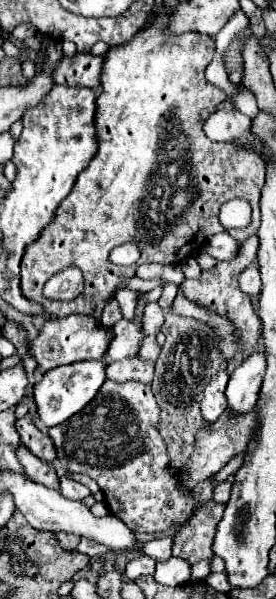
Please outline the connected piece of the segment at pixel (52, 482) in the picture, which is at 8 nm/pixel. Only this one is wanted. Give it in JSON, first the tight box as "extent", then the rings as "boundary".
{"extent":[17,445,59,489],"boundary":[[[19,445],[17,449],[17,457],[25,469],[25,475],[35,481],[41,483],[49,489],[59,489],[59,477],[55,473],[55,467],[51,463],[45,463],[41,459],[37,459],[35,455],[31,455],[31,451],[27,451],[27,447]]]}

